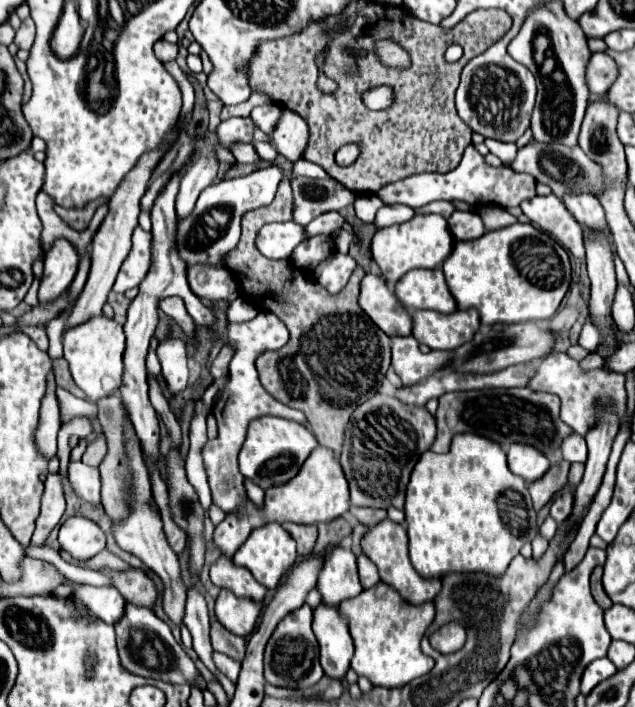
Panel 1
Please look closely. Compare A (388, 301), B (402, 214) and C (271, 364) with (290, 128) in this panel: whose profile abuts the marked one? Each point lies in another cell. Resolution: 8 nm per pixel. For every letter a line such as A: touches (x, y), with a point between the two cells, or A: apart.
A: apart
B: apart
C: touches (286, 157)

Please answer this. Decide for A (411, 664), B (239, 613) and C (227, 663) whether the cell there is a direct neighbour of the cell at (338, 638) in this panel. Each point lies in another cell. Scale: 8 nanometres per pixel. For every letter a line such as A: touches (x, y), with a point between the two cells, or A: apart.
A: touches (349, 633)
B: apart
C: apart

